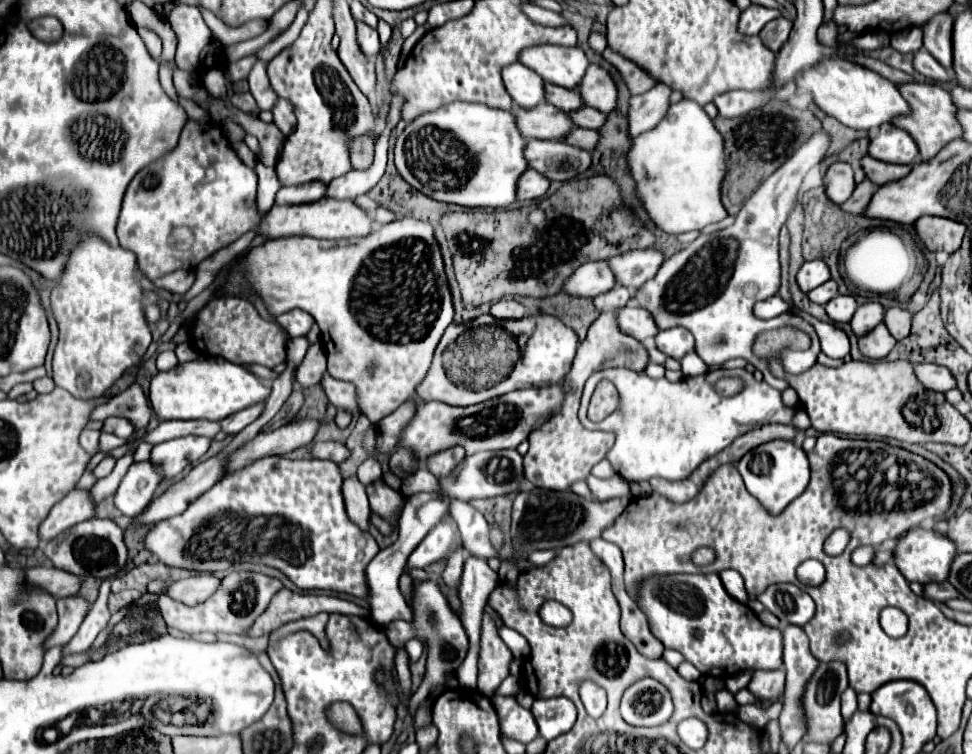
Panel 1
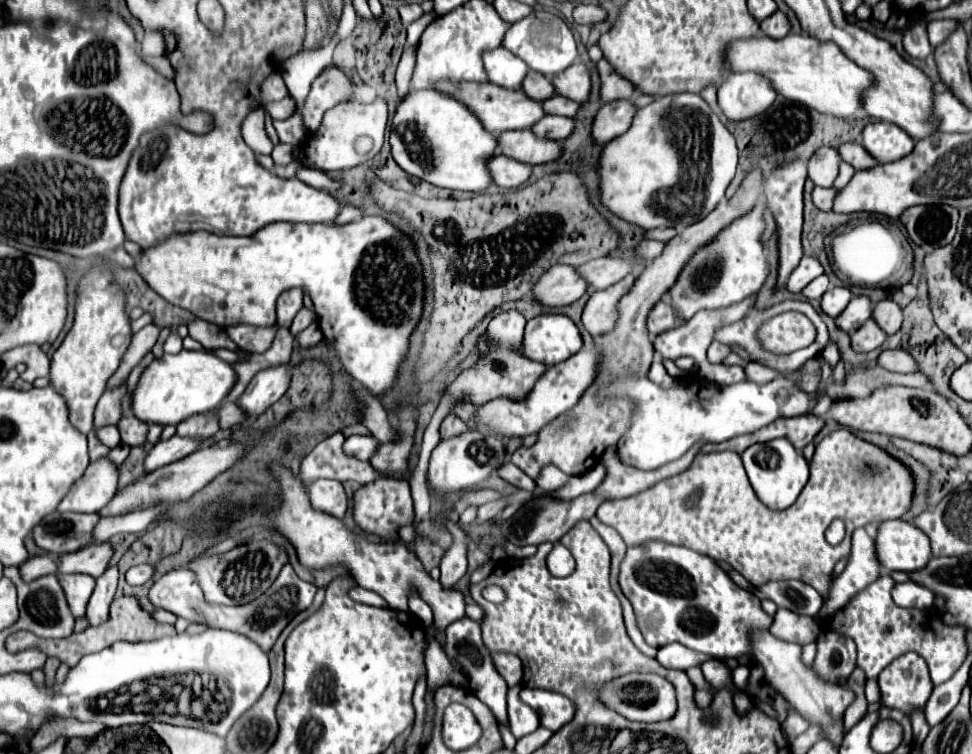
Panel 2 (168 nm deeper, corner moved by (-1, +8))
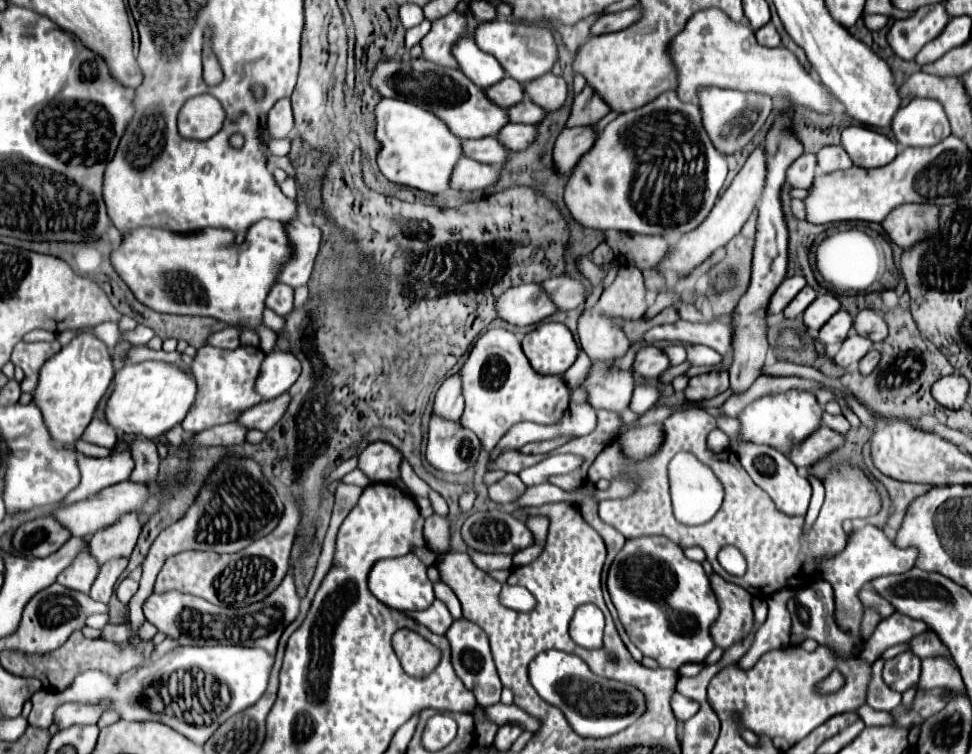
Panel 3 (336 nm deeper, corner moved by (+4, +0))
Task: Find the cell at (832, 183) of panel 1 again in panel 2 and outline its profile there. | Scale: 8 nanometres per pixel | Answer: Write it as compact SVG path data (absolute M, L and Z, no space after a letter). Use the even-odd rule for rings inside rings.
M819 148L809 160L809 178L815 186L831 188L837 174L839 174L841 156L835 148Z

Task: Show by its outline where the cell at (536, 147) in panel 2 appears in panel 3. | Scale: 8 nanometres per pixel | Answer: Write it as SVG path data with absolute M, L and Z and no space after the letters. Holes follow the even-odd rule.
M492 136L480 140L460 140L464 144L464 156L472 160L480 160L482 164L502 166L508 158L508 150Z

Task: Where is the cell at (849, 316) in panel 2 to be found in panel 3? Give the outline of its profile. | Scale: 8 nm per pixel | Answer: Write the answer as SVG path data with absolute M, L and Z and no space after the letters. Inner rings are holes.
M840 310L840 312L836 312L822 328L820 328L820 332L818 332L818 340L822 342L822 344L840 344L848 334L850 334L850 330L852 330L852 316L848 314L848 312L844 312L844 310Z

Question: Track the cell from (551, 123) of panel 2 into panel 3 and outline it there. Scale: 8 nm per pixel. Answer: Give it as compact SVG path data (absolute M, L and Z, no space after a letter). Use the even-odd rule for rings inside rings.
M512 122L500 128L500 132L496 134L496 138L504 144L504 148L512 152L526 148L526 144L534 140L534 136L536 136L536 128L526 124L512 124Z

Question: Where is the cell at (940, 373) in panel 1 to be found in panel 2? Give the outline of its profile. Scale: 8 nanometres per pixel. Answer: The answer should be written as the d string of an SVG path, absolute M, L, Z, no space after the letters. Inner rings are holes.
M885 350L877 358L877 362L881 368L885 368L889 372L899 372L899 374L921 372L921 366L917 364L917 360L913 360L913 356L909 356L909 352L905 352L905 350Z

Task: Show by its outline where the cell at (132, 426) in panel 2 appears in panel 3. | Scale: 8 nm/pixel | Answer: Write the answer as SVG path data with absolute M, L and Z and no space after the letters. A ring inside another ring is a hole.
M134 440L132 454L136 460L136 468L130 476L130 480L136 484L152 486L158 478L158 466L160 466L160 456L156 450L156 444L152 440Z

